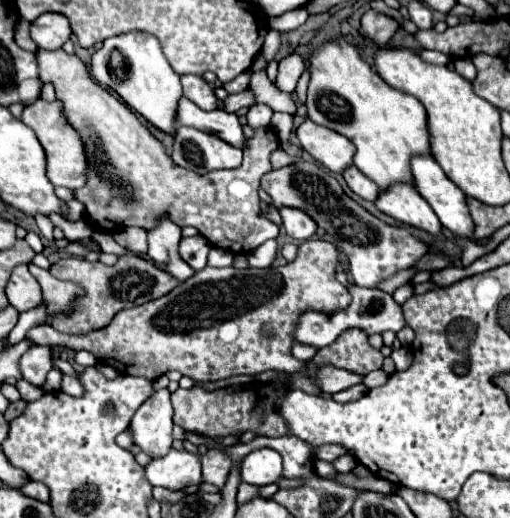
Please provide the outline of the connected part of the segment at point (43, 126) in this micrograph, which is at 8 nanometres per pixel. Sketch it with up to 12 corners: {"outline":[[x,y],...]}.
{"outline":[[38,100],[20,118],[46,152],[54,186],[86,182],[82,138],[60,102]]}

